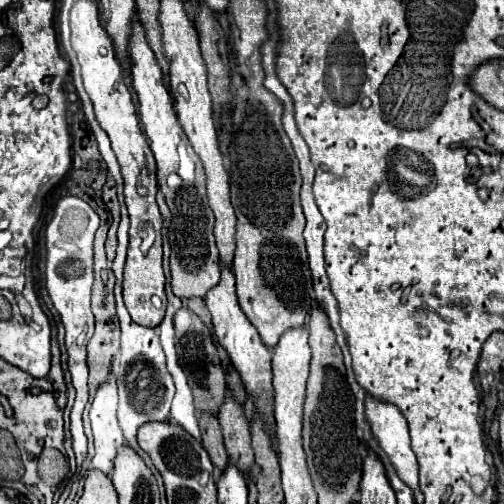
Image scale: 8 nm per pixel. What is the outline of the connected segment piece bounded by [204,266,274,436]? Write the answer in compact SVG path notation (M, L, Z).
M222 266L220 282L214 288L208 290L204 300L206 300L206 306L208 306L210 314L212 314L214 334L218 338L218 342L226 348L226 352L230 356L230 362L234 364L234 368L242 376L246 392L254 396L254 404L264 414L270 436L274 436L274 426L272 426L272 368L270 368L270 352L262 344L260 334L252 326L252 322L248 320L244 310L240 308L240 302L238 302L238 296L236 296L236 278L234 278L232 268Z

